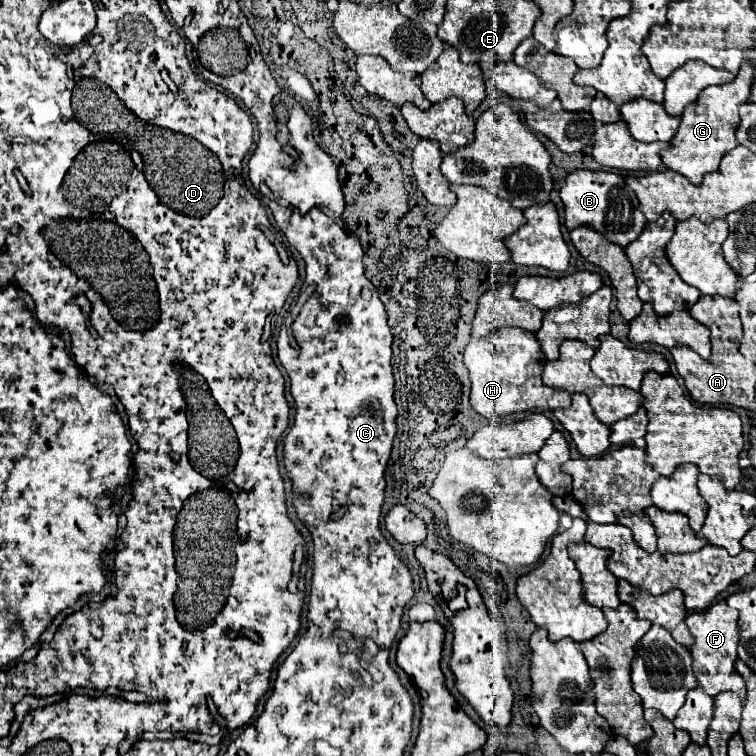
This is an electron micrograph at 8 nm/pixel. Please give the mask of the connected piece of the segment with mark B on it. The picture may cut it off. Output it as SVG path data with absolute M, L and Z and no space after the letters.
M575 170L565 178L565 184L559 190L561 202L565 206L565 226L567 230L587 226L595 232L601 232L605 240L627 248L637 236L641 236L647 220L639 212L637 196L631 188L625 186L623 178L613 172L591 172L591 170Z

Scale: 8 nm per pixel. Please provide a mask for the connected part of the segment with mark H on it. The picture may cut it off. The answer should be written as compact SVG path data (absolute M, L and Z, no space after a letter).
M501 328L487 338L471 338L465 348L463 362L471 378L471 406L485 418L499 420L517 412L545 412L569 408L571 394L547 388L541 382L545 354L539 348L535 334L521 328Z

